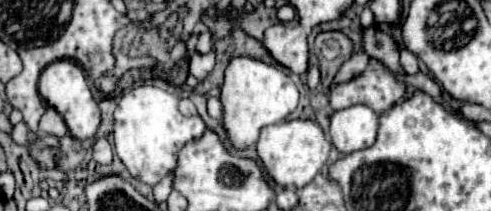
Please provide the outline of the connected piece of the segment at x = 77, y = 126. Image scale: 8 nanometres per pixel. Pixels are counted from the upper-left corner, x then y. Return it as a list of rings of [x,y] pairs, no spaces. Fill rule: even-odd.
[[[60,59],[50,63],[38,81],[38,93],[48,101],[48,105],[52,105],[64,119],[64,123],[68,125],[68,131],[74,139],[84,141],[96,135],[100,123],[102,123],[102,111],[98,107],[98,101],[94,99],[88,81],[84,79],[84,71],[78,63],[70,61],[70,59]]]

